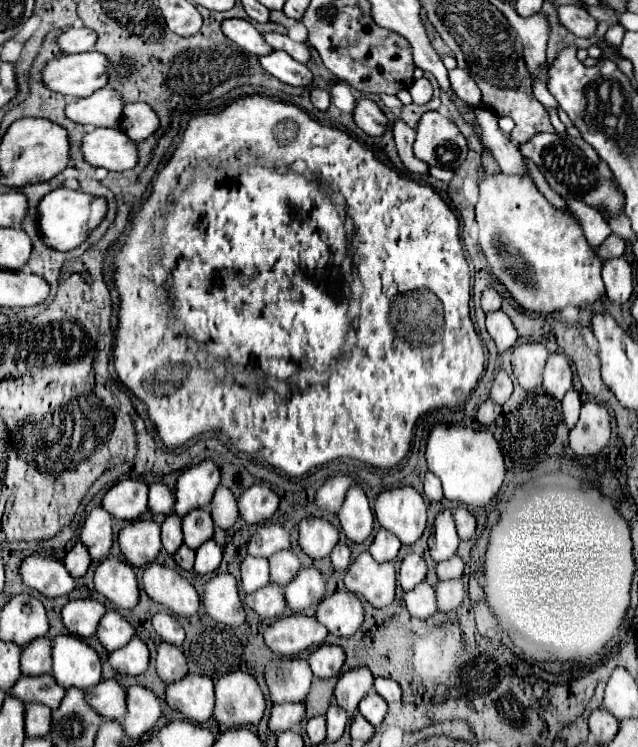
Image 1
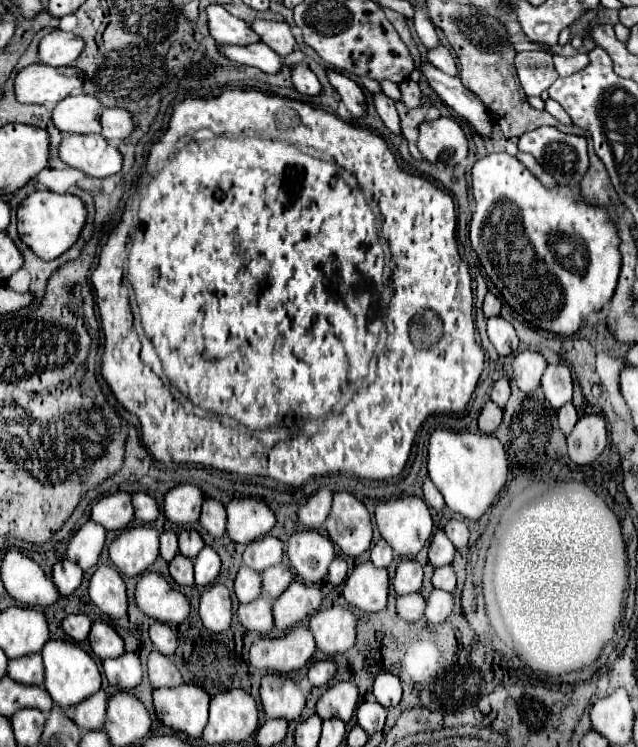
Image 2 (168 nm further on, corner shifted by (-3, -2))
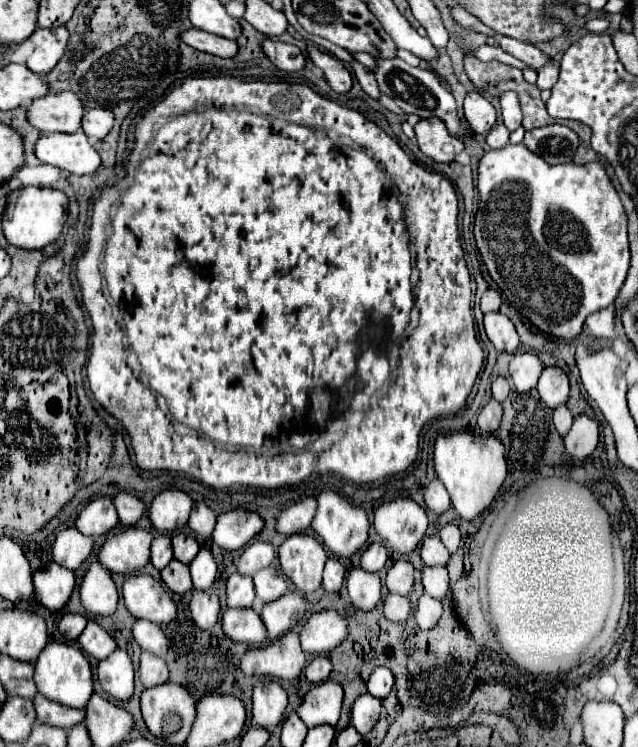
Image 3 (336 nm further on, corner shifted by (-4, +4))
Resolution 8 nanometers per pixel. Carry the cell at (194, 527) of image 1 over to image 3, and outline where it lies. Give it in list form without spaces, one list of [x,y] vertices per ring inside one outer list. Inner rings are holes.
[[[176,534],[176,536],[172,536],[172,550],[174,550],[174,558],[176,560],[180,560],[184,564],[190,564],[192,558],[198,554],[200,544],[196,542],[194,536]]]

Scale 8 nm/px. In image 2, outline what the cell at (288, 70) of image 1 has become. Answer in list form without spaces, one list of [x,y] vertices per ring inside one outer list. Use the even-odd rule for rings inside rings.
[[[255,42],[249,46],[219,46],[219,52],[233,62],[255,66],[267,74],[277,74],[283,64],[283,58],[263,42]]]

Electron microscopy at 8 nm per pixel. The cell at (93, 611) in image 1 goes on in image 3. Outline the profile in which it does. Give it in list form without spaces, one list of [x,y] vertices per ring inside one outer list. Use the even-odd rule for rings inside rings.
[[[64,614],[58,628],[66,638],[76,640],[82,634],[82,630],[86,628],[86,624],[88,624],[88,620],[84,616],[80,616],[80,614]]]

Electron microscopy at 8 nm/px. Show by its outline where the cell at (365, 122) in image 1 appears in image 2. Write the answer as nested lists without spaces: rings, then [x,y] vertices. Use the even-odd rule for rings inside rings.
[[[327,68],[327,78],[329,78],[329,84],[339,92],[341,102],[347,106],[347,110],[355,118],[365,114],[365,96],[363,96],[361,86],[355,80],[351,80],[345,74],[331,70],[331,68]]]

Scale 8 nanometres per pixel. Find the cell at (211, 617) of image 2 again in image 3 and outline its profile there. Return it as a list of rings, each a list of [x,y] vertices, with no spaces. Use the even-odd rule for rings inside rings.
[[[194,592],[190,612],[202,630],[210,630],[220,618],[220,598],[214,592]]]

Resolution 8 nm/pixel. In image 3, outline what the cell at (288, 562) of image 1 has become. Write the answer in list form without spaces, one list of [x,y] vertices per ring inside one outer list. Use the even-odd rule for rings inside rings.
[[[268,566],[260,572],[256,572],[254,586],[256,586],[256,596],[260,602],[272,602],[288,590],[288,582],[276,566]]]

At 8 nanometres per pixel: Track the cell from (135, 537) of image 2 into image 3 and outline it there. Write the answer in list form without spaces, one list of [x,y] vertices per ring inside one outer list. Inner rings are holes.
[[[138,526],[124,528],[110,536],[98,552],[98,560],[110,572],[128,574],[144,568],[150,562],[150,544],[154,536]]]

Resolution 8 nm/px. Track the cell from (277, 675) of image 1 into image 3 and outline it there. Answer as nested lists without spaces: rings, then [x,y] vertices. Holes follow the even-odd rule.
[[[268,678],[256,684],[252,694],[252,726],[262,726],[274,730],[288,706],[288,692],[278,684],[278,680]]]

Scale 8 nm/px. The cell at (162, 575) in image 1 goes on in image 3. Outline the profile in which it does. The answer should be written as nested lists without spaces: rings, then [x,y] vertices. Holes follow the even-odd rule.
[[[148,574],[128,576],[122,586],[122,598],[132,616],[146,618],[156,624],[174,620],[178,612],[166,586]]]

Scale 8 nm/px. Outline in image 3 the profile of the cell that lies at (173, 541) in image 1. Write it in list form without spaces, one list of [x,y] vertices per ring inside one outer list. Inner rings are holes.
[[[162,534],[162,536],[156,536],[154,542],[152,542],[152,558],[150,562],[162,570],[164,566],[168,566],[168,562],[172,560],[172,540],[170,536]]]

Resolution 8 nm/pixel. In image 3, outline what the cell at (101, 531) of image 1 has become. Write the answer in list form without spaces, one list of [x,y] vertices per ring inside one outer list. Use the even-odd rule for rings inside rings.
[[[68,526],[56,536],[52,556],[54,562],[58,562],[60,566],[68,570],[78,570],[82,562],[86,562],[86,558],[92,554],[92,550],[94,550],[94,538],[76,532],[76,526]]]

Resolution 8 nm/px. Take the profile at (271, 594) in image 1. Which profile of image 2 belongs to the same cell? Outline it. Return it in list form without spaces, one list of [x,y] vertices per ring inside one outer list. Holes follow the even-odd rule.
[[[259,596],[255,602],[239,604],[239,608],[237,608],[239,624],[247,632],[255,632],[259,636],[269,636],[273,632],[271,606],[273,606],[273,602],[267,602],[267,598],[263,598],[263,596]]]

